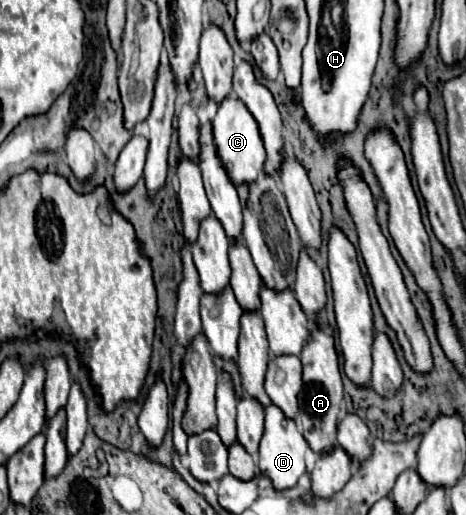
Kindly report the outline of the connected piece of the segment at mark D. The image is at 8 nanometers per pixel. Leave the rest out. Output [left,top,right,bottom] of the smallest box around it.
[259,406,307,490]

